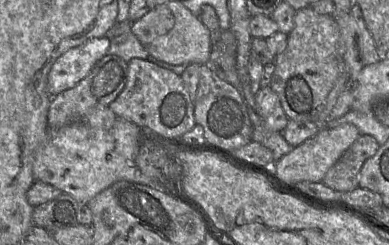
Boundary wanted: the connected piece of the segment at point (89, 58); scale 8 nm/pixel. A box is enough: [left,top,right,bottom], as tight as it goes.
[47,37,110,96]

